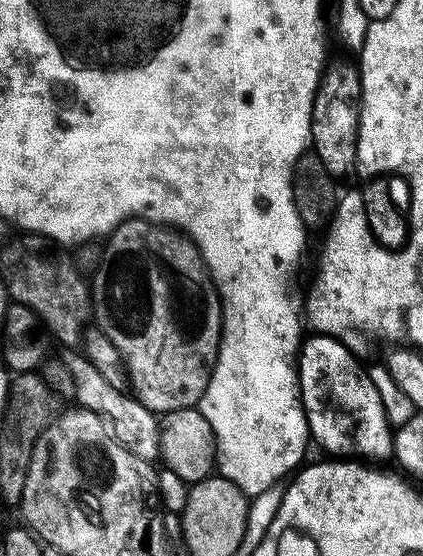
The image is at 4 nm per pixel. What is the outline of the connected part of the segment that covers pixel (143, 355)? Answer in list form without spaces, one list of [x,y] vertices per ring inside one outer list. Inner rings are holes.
[[[134,218],[123,221],[114,232],[109,233],[107,243],[104,245],[101,257],[101,266],[95,273],[95,281],[91,288],[91,316],[96,327],[115,346],[115,350],[121,355],[121,363],[127,369],[128,375],[137,381],[131,387],[135,399],[148,408],[154,414],[164,414],[183,410],[184,408],[196,408],[200,405],[203,394],[209,389],[209,379],[213,373],[213,367],[217,365],[217,355],[221,349],[221,326],[223,317],[221,314],[221,297],[217,294],[217,288],[213,285],[213,278],[209,275],[209,269],[205,267],[205,261],[192,240],[186,238],[182,233],[168,227],[153,223],[152,220]]]

